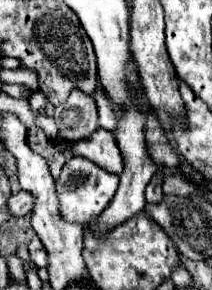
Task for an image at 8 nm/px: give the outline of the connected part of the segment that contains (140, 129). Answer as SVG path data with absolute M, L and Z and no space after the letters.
M134 102L128 106L128 110L124 110L124 118L118 120L116 144L124 158L124 172L120 174L120 186L118 186L114 200L108 204L108 208L96 220L92 220L88 224L92 230L96 230L96 234L104 234L106 230L120 226L120 222L126 222L128 218L132 218L144 210L144 204L146 204L144 188L158 170L158 166L152 162L152 158L148 158L148 148L144 142L144 114L140 114L140 110L136 110Z

